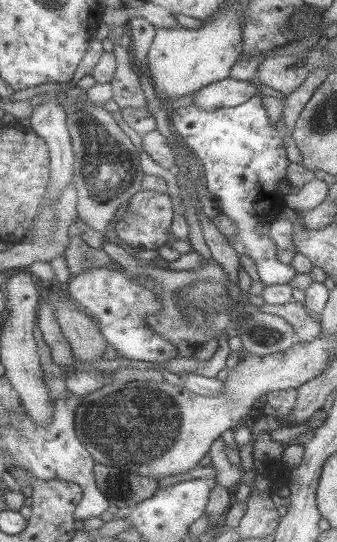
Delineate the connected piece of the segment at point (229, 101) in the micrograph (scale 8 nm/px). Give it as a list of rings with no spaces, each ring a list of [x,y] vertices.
[[[229,77],[194,93],[193,104],[205,110],[231,108],[251,100],[257,93],[259,90],[250,81]]]

